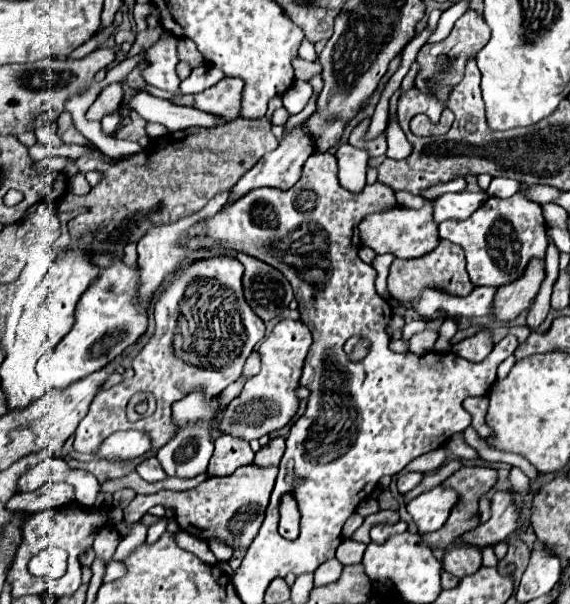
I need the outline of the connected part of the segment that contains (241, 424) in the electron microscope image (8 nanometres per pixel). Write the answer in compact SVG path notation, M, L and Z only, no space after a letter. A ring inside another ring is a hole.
M281 320L269 338L265 338L259 346L261 352L261 372L253 376L243 392L231 400L227 410L219 416L219 428L231 436L241 436L245 440L261 438L263 434L271 434L273 430L283 428L297 412L299 398L295 396L295 388L299 386L299 376L303 370L303 360L311 346L311 332L299 320ZM261 402L263 406L247 406Z

